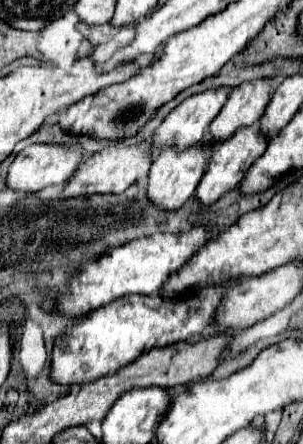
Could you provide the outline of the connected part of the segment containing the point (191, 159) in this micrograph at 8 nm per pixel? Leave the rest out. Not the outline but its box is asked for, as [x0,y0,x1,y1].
[147,143,213,211]

